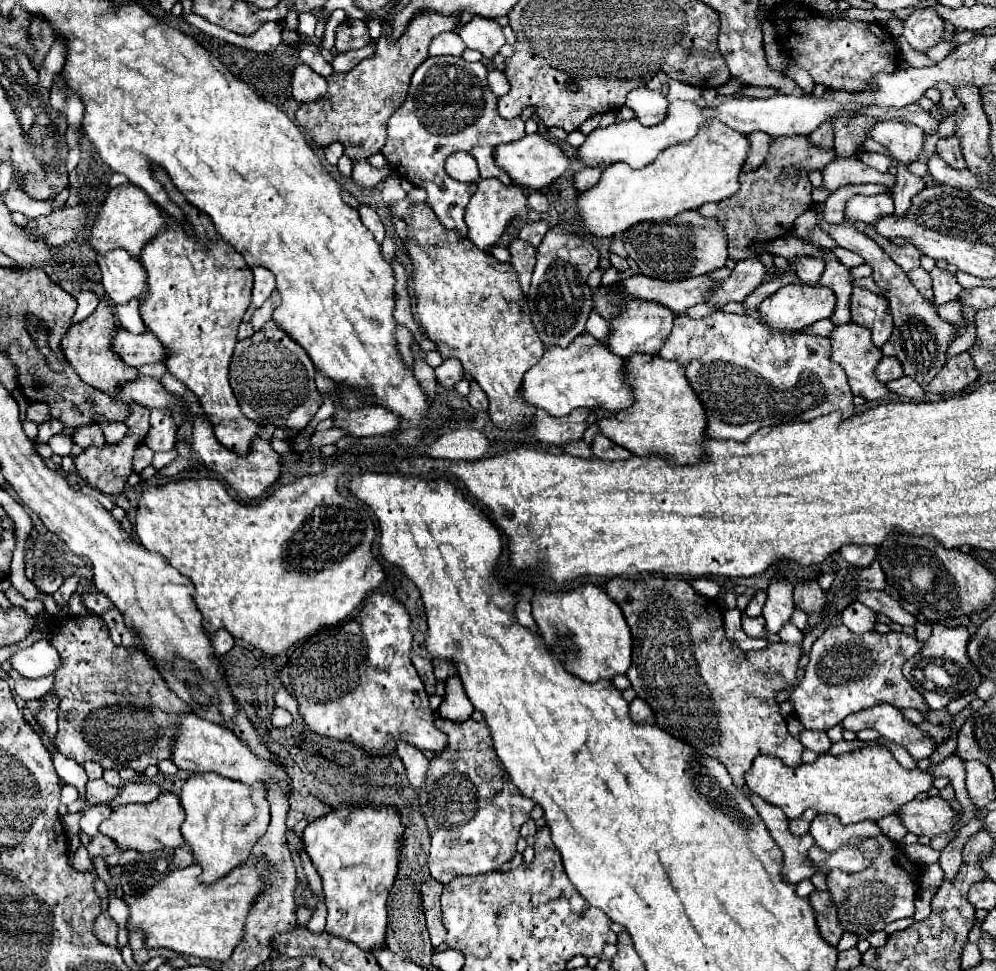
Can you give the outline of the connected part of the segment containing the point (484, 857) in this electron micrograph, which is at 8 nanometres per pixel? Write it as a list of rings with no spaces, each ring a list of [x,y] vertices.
[[[440,717],[434,725],[446,733],[448,743],[442,753],[430,759],[418,801],[432,839],[430,875],[440,883],[448,883],[456,875],[480,875],[508,863],[516,853],[520,827],[530,819],[534,801],[522,797],[506,777],[484,721],[454,723]]]

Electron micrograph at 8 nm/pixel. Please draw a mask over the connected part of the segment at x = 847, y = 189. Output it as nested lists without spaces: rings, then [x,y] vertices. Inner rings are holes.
[[[844,185],[838,191],[834,191],[826,201],[824,201],[824,221],[832,223],[832,225],[840,225],[844,221],[844,205],[846,201],[856,195],[856,193],[864,193],[864,195],[872,195],[872,193],[884,193],[886,187],[884,185]]]

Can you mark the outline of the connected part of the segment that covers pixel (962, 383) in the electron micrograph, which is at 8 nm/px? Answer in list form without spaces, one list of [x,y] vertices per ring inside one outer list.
[[[960,353],[956,357],[950,357],[938,377],[930,381],[928,389],[938,395],[952,395],[958,391],[964,391],[970,383],[978,379],[978,369],[970,357],[970,353]]]

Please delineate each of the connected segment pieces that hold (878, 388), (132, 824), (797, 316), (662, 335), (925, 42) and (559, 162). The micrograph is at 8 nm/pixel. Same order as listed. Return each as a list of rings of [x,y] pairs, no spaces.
[[[848,321],[844,325],[834,325],[834,329],[830,333],[830,343],[832,343],[830,359],[834,363],[838,363],[846,371],[852,395],[862,395],[868,401],[882,399],[884,395],[888,395],[886,385],[880,383],[880,381],[876,381],[876,375],[874,375],[874,369],[876,369],[878,361],[882,359],[882,351],[872,345],[870,331],[866,327],[860,327],[856,323],[852,323],[852,321]]]
[[[162,793],[152,803],[132,803],[132,805],[118,805],[112,815],[102,821],[100,831],[110,837],[120,849],[134,849],[138,853],[166,849],[166,847],[182,847],[184,839],[180,833],[180,825],[184,821],[184,809],[180,799],[172,793]]]
[[[784,285],[780,287],[772,297],[764,299],[760,303],[760,313],[766,319],[766,325],[778,329],[778,331],[796,331],[800,327],[806,327],[810,323],[816,323],[820,319],[830,319],[836,307],[836,295],[830,287],[810,287],[810,285]]]
[[[624,299],[624,301],[626,301],[626,309],[620,313],[620,317],[616,317],[610,323],[610,333],[612,333],[610,351],[618,357],[628,357],[632,353],[656,355],[662,349],[662,345],[672,329],[674,313],[652,301],[638,301],[638,299]]]
[[[918,9],[914,11],[906,23],[904,23],[904,33],[902,37],[910,43],[912,49],[926,53],[930,47],[940,43],[944,29],[944,21],[940,15],[936,15],[936,9]]]
[[[544,133],[526,135],[524,139],[498,145],[498,149],[494,151],[494,157],[496,157],[498,165],[512,177],[514,183],[524,185],[534,191],[550,187],[558,177],[562,177],[568,171],[568,167],[572,163],[572,159],[560,149],[560,145],[552,143]]]

